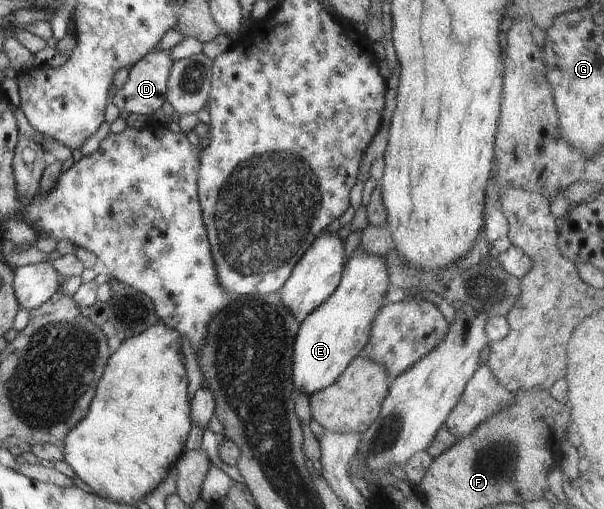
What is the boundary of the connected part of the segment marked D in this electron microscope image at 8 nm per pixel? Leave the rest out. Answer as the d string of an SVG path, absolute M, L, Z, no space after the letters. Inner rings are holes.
M170 50L150 51L145 54L130 67L126 84L116 89L113 102L124 112L147 114L152 119L155 112L167 101L167 82L172 64L174 60Z

